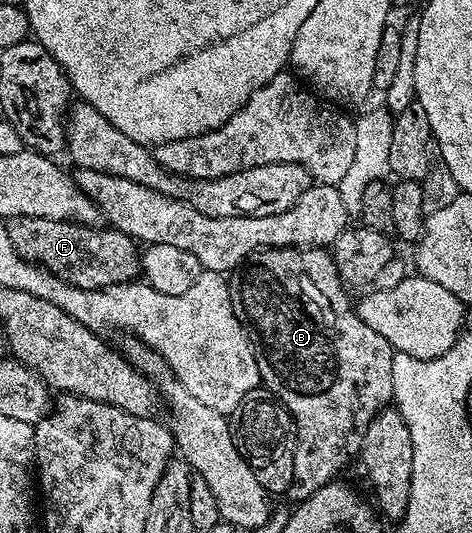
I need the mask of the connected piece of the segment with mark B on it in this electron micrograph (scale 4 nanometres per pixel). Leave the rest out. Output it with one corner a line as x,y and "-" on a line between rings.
273,248
258,250
230,275
233,312
249,331
255,347
257,377
291,413
295,422
292,503
304,502
317,488
332,481
335,474
363,448
363,437
371,421
392,401
391,373
393,356
389,340
361,320
348,287
343,285
337,264
327,248

